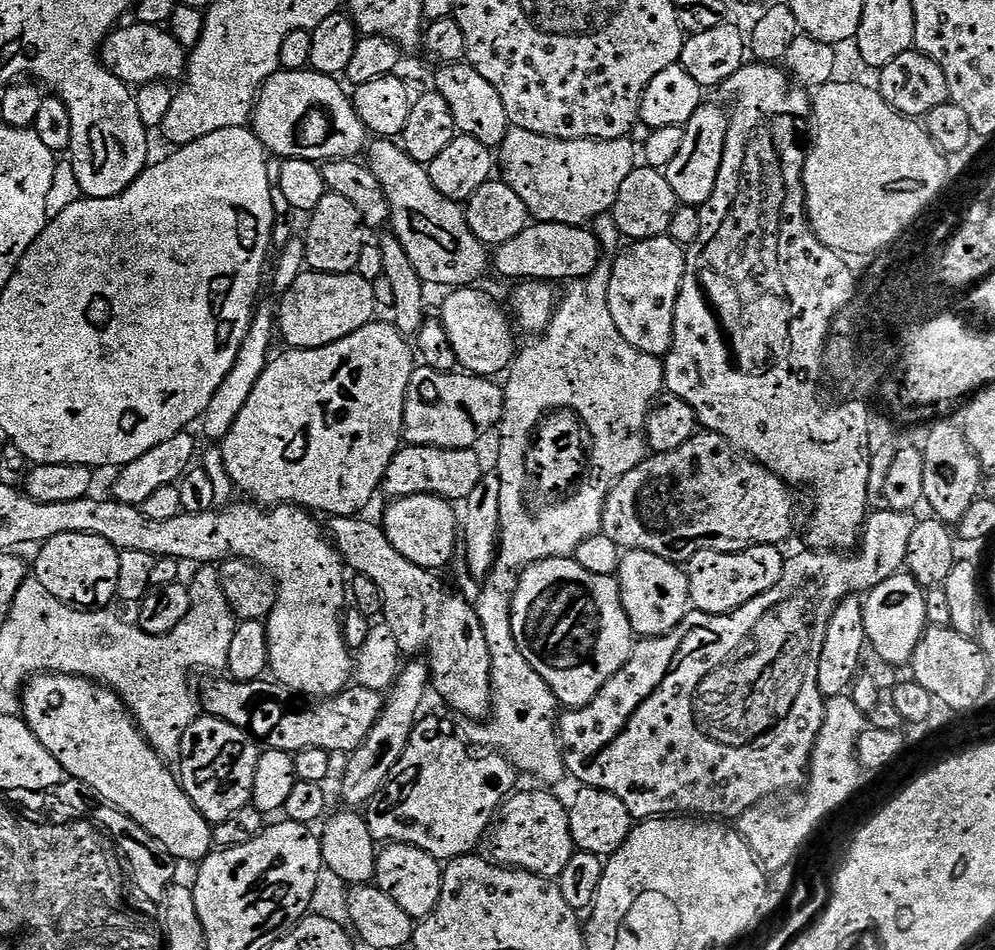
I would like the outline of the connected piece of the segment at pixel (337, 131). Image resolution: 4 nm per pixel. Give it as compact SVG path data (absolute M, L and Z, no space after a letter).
M311 70L276 72L260 88L256 106L252 109L250 127L258 139L264 143L265 149L280 160L302 158L313 162L327 162L359 157L370 143L370 133L368 127L362 122L362 118L358 118L352 105L351 95L347 91L344 93L343 87L345 88L345 85L337 77L318 74Z

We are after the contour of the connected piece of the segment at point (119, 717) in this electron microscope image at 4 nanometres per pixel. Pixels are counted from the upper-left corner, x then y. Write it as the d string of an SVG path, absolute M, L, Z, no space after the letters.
M37 674L24 686L22 718L71 779L86 782L107 804L134 818L150 838L164 844L173 860L199 862L213 851L213 825L190 802L173 769L149 746L112 689L85 676Z

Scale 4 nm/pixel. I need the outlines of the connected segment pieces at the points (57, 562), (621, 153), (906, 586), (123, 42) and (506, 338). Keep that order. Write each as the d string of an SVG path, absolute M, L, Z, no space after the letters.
M58 534L58 538L44 541L34 564L34 578L54 594L64 604L77 610L104 610L109 607L111 600L117 599L118 566L120 565L120 552L106 538L98 538L90 534Z
M510 126L498 149L498 164L502 166L500 174L504 183L525 202L529 215L535 221L585 227L601 214L611 211L622 182L636 167L638 148L631 140L629 137L614 140L554 139Z
M901 570L896 575L886 578L874 586L863 597L864 629L868 635L866 644L874 651L875 659L885 660L888 664L908 666L918 642L924 636L925 628L930 624L930 608L925 589L907 571Z
M135 22L129 24L129 28L120 26L109 32L100 45L100 62L104 68L129 86L179 81L186 72L186 49L163 27Z
M476 286L458 288L447 293L444 309L438 313L438 319L446 330L446 338L450 346L454 346L457 365L463 371L474 376L496 378L507 373L512 367L513 359L518 351L518 343L512 337L513 325L510 316L504 312Z

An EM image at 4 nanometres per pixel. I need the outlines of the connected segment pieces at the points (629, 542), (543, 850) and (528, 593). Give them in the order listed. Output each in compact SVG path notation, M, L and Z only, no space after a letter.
M707 430L687 440L678 450L649 455L610 490L602 510L602 535L622 550L646 550L683 565L702 550L741 552L754 546L783 545L796 520L793 489L757 460L741 454L728 441Z
M540 790L544 792L520 792L513 791L512 795L505 800L504 805L490 829L490 835L487 837L488 844L487 855L493 864L502 864L510 868L520 868L530 874L538 874L549 878L559 878L562 870L566 870L570 862L574 845L572 835L570 834L570 818L568 817L568 808L556 796L551 796L551 791Z
M567 556L534 562L521 572L512 599L512 629L514 642L518 650L522 650L522 658L530 662L546 686L550 686L557 701L568 710L581 708L591 702L606 681L614 678L614 674L626 666L634 647L634 633L630 618L622 606L619 579L616 576L590 574L590 570L578 566L574 558Z

